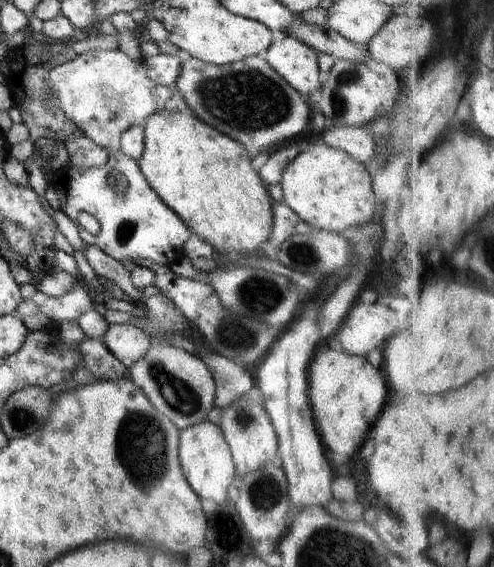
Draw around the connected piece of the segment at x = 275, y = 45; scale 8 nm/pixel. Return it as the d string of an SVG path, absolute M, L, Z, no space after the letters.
M274 31L272 43L262 57L290 87L308 97L320 87L323 76L318 69L317 53L312 47Z

